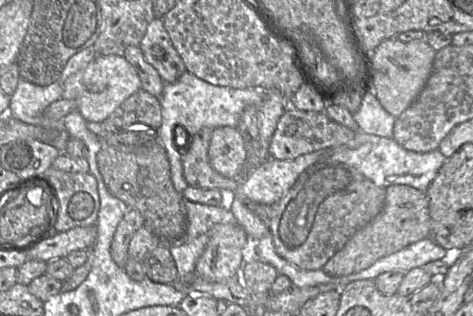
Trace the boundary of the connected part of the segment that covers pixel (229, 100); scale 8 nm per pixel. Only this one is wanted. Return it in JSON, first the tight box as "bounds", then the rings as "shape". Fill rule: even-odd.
{"bounds":[158,71,264,192],"shape":[[[186,71],[174,83],[165,83],[158,98],[162,108],[162,124],[158,141],[163,145],[170,163],[171,180],[175,189],[182,192],[189,186],[183,175],[182,151],[190,145],[191,137],[204,128],[215,129],[223,126],[237,127],[240,115],[248,105],[257,108],[264,99],[264,89],[237,89],[210,84]],[[176,127],[176,137],[174,136]]]}

